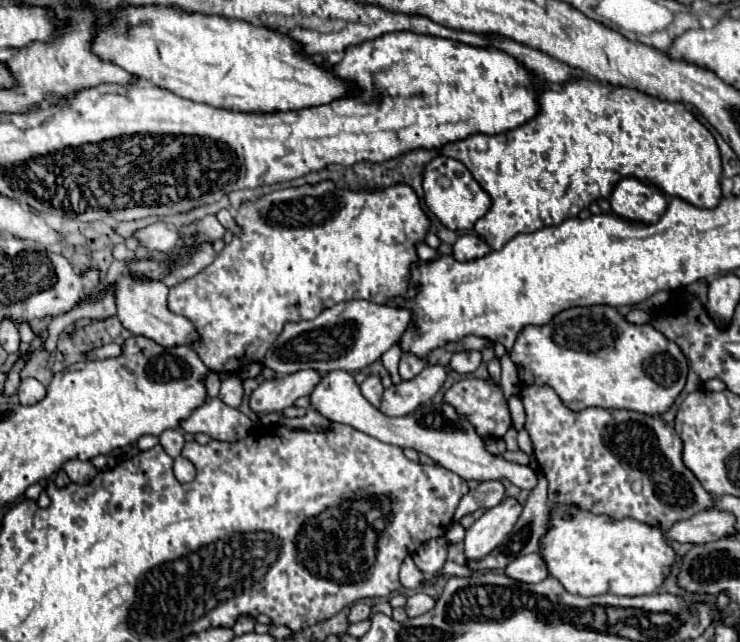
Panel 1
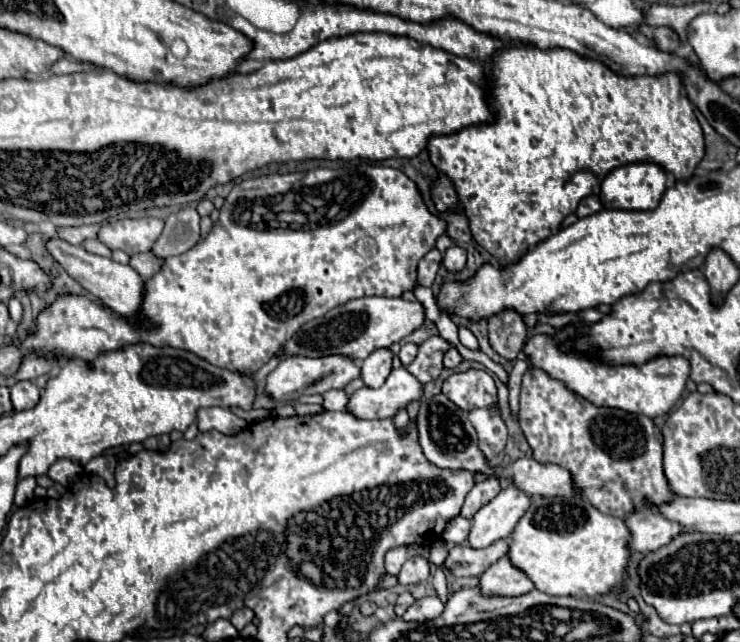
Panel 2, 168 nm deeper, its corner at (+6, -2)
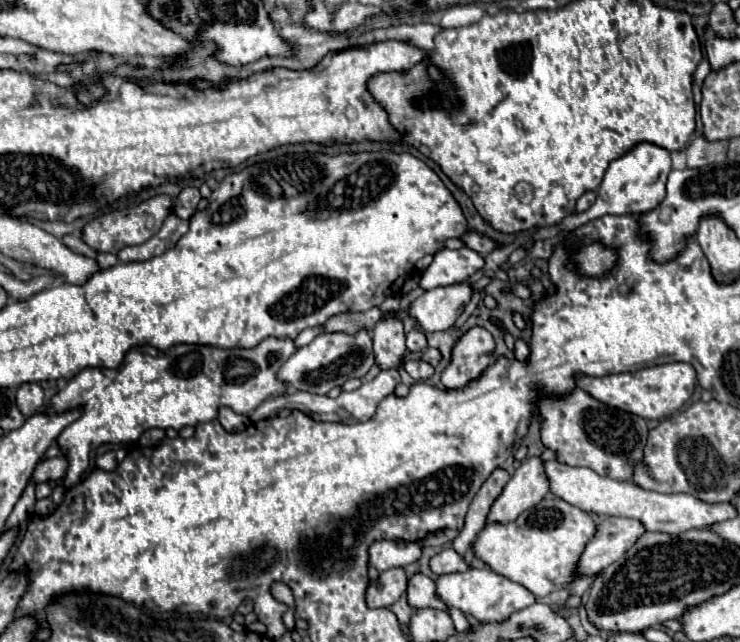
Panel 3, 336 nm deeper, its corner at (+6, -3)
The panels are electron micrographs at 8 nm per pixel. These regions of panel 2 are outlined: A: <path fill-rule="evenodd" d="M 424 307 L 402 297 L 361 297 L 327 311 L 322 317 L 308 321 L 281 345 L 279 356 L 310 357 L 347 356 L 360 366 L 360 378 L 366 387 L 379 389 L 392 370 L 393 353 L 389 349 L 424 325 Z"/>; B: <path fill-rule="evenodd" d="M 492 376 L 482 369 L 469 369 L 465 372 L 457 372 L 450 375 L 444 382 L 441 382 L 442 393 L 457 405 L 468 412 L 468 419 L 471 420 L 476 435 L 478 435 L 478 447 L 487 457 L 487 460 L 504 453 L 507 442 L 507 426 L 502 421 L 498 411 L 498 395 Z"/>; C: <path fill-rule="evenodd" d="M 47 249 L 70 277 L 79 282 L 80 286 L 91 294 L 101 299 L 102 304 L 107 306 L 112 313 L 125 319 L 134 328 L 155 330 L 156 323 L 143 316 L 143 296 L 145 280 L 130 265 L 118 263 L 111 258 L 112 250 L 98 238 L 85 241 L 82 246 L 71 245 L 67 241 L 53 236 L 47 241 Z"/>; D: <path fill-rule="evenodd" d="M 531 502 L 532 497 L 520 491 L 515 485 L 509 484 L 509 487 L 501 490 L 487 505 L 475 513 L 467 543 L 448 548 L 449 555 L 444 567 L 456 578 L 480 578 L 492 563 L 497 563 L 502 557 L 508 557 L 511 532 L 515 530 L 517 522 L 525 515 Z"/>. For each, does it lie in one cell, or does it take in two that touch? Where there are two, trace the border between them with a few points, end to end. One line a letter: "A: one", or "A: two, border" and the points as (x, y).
A: two, border (388, 348), (383, 347), (373, 350), (359, 363)
B: two, border (497, 408), (475, 407), (467, 411)
C: two, border (81, 246), (94, 254), (101, 254), (110, 258)
D: two, border (509, 538), (498, 538), (483, 548), (473, 548), (466, 543)

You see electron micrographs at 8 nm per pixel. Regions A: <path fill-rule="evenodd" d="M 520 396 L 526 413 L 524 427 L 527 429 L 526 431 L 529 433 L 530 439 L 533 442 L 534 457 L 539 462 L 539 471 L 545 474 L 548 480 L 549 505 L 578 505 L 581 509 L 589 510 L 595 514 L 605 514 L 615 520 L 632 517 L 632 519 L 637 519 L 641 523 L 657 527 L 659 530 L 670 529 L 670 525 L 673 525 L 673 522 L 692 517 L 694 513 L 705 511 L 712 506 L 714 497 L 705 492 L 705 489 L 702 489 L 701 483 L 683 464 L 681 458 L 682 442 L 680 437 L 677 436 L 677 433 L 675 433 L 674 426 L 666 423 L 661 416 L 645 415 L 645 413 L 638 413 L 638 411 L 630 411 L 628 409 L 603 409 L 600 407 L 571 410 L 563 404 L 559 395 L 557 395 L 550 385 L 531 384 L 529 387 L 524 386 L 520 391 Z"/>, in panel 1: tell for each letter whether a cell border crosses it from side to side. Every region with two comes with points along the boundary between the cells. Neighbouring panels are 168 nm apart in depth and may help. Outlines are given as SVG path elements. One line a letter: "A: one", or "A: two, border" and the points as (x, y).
A: one

